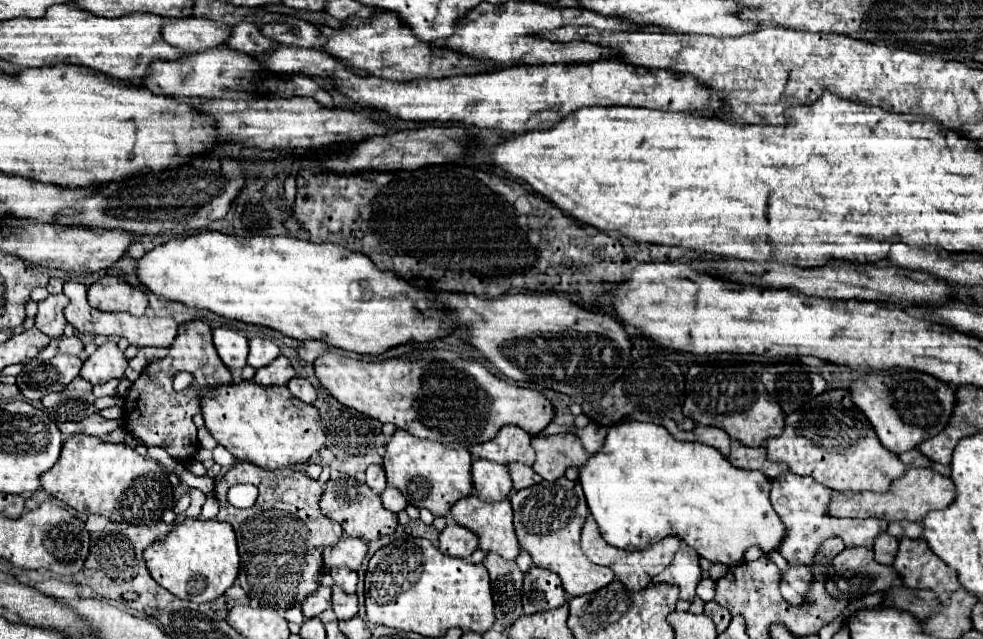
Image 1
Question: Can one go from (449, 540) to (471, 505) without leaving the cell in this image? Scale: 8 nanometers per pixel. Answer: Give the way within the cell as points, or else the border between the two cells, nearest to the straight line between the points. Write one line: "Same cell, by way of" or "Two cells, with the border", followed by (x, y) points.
Two cells, with the border (449, 518), (453, 519), (453, 521), (456, 522), (456, 524), (459, 524), (460, 526), (463, 526), (464, 528), (471, 530), (478, 537), (478, 549)

